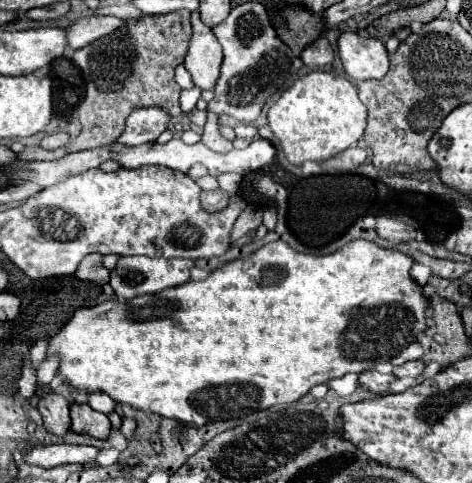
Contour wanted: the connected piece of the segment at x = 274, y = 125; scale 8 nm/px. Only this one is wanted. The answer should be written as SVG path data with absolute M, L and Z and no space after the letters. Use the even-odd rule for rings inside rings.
M313 71L293 83L269 109L269 127L279 139L289 163L325 161L345 151L363 137L367 107L357 97L357 87L329 71Z

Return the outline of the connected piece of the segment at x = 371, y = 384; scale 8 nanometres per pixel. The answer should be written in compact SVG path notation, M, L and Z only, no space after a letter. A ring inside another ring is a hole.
M365 371L359 375L359 383L363 383L373 393L387 393L389 383L393 383L393 381L395 381L393 373L383 375L379 371Z

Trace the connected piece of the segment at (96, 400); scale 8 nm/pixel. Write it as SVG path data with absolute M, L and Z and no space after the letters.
M91 393L89 395L89 405L99 411L99 413L113 413L115 411L115 401L109 397L109 395L103 395L103 393Z

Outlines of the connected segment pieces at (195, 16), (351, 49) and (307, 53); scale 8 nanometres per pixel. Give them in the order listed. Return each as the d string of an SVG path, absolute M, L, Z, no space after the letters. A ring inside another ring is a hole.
M199 11L191 13L191 25L193 37L185 57L185 69L189 71L195 87L199 87L201 91L213 89L219 79L219 67L223 61L219 41L215 39L213 31L203 25L203 21L199 19Z
M343 33L339 37L337 47L345 73L355 81L381 79L389 69L387 49L375 37L359 37L357 33Z
M319 37L317 41L313 41L311 45L305 47L305 51L301 53L301 59L305 65L309 67L323 67L329 65L333 61L333 49L327 41L327 37Z

